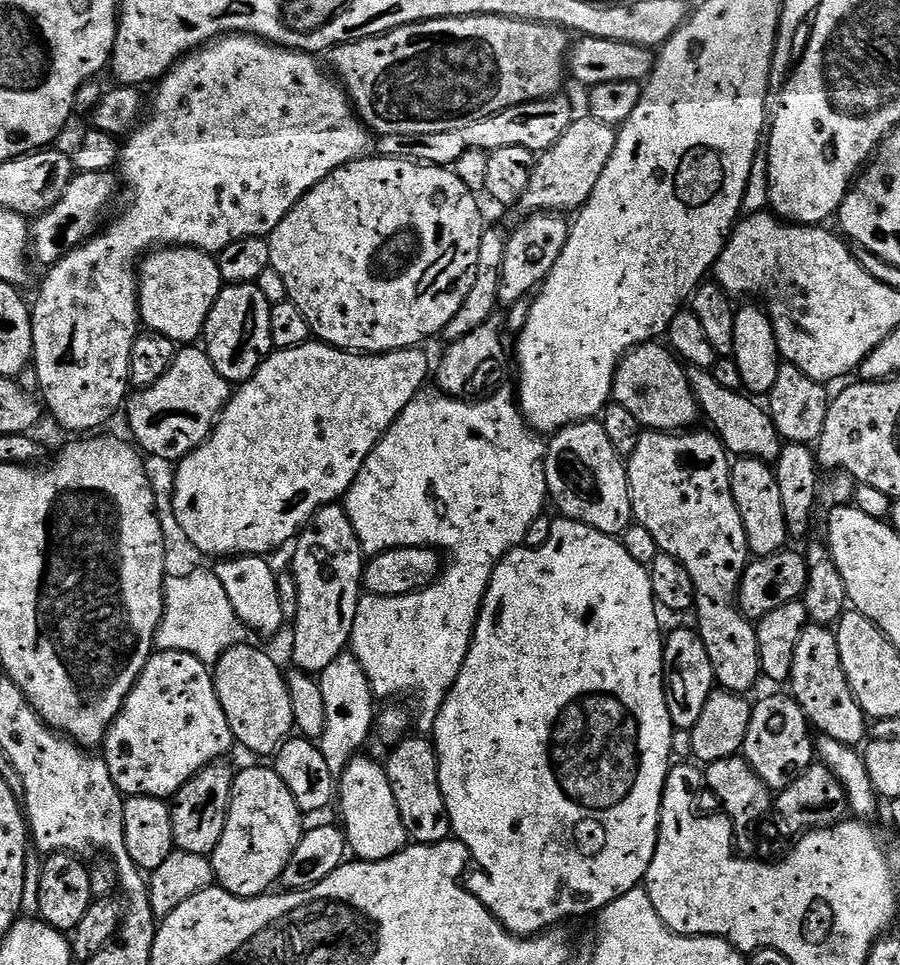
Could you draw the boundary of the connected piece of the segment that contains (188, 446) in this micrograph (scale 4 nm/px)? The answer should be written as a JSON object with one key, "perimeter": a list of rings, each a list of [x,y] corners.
{"perimeter":[[[184,346],[177,351],[170,370],[166,370],[162,378],[154,381],[149,388],[139,389],[135,395],[126,404],[131,439],[138,445],[139,451],[149,457],[179,462],[207,440],[216,427],[221,412],[228,404],[230,382],[214,370],[203,347]]]}

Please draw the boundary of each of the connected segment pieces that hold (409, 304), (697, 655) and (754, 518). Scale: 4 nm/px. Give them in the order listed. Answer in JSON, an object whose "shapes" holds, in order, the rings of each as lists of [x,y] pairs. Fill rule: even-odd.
{"shapes":[[[[373,155],[372,160],[369,158],[361,158],[359,160],[352,160],[348,164],[343,164],[341,168],[335,168],[322,182],[315,184],[306,195],[299,200],[286,214],[286,218],[282,218],[282,222],[278,222],[278,226],[267,237],[268,245],[270,246],[270,262],[274,270],[278,270],[278,274],[282,274],[282,282],[286,282],[286,290],[288,291],[288,299],[292,301],[294,306],[298,306],[302,310],[302,314],[306,318],[306,322],[312,328],[312,336],[317,341],[331,344],[333,348],[343,348],[346,352],[359,352],[361,354],[375,354],[378,352],[399,352],[401,348],[415,348],[423,345],[423,340],[428,340],[431,336],[439,337],[443,333],[444,327],[454,318],[454,314],[458,313],[460,307],[466,300],[467,294],[470,293],[470,288],[474,285],[475,268],[478,266],[478,252],[479,246],[482,243],[482,236],[486,229],[484,223],[484,216],[480,213],[480,204],[477,193],[470,191],[464,184],[463,175],[456,176],[451,167],[437,166],[435,164],[418,164],[415,160],[395,160],[389,156]]],[[[689,626],[667,633],[664,642],[664,697],[673,729],[690,730],[696,725],[715,684],[714,666],[710,662],[710,654],[706,654],[706,646],[699,631]]],[[[741,456],[731,465],[730,471],[734,502],[738,506],[738,514],[742,514],[749,553],[759,558],[781,551],[787,545],[784,543],[789,543],[790,537],[773,465],[753,456]]]]}

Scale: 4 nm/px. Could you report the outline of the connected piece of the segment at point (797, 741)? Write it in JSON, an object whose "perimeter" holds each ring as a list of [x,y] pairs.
{"perimeter":[[[791,695],[764,696],[752,704],[752,717],[746,730],[742,756],[771,790],[789,788],[814,763],[813,729]]]}

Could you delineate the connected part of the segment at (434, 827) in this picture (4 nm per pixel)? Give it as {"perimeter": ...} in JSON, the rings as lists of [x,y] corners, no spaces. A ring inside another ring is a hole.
{"perimeter":[[[405,738],[391,749],[392,752],[384,764],[384,772],[390,778],[390,790],[394,790],[394,802],[398,802],[398,814],[402,818],[402,826],[406,826],[409,841],[417,844],[437,844],[449,839],[452,823],[448,821],[446,802],[442,798],[442,790],[438,782],[438,762],[435,747],[427,739],[412,740]]]}

